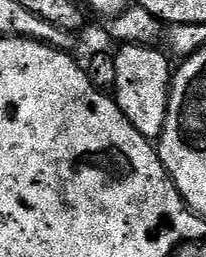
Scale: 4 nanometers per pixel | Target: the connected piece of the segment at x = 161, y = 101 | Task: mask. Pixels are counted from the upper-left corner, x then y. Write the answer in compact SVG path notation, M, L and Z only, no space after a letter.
M125 43L116 50L115 100L117 106L131 119L135 131L150 139L160 138L169 117L169 94L171 92L171 65L160 53L160 48L151 45Z

